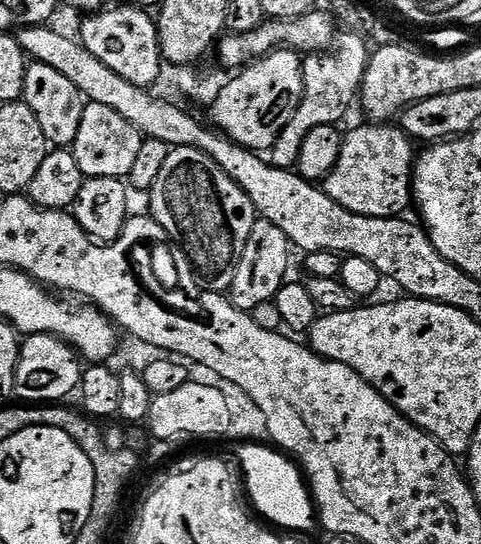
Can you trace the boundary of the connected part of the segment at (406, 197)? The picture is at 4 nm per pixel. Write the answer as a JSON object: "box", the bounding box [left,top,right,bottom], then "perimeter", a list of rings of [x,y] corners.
{"box":[324,122,416,218],"perimeter":[[[382,122],[367,123],[367,128],[354,128],[345,133],[342,144],[342,156],[338,165],[324,181],[324,191],[340,206],[352,210],[356,214],[364,214],[372,218],[388,218],[402,216],[405,208],[412,204],[412,189],[416,175],[415,141],[407,136],[398,126],[387,126]]]}

